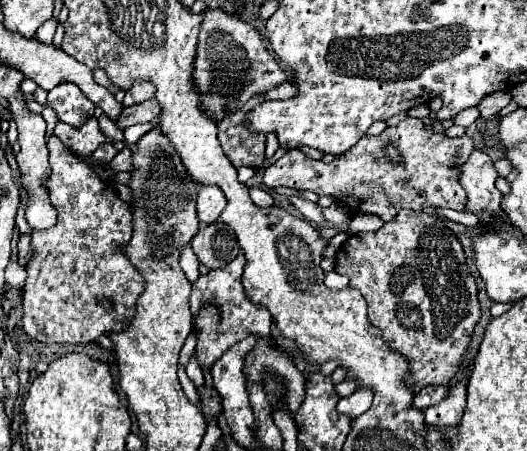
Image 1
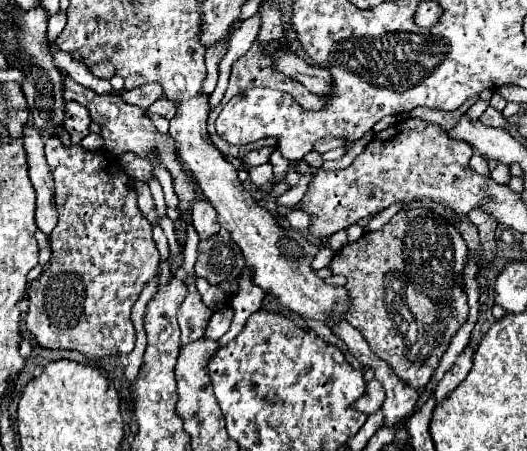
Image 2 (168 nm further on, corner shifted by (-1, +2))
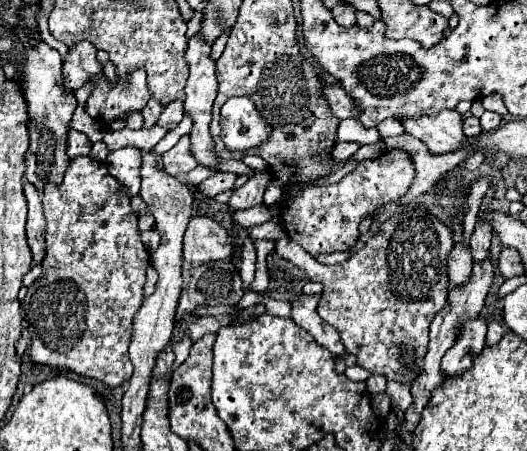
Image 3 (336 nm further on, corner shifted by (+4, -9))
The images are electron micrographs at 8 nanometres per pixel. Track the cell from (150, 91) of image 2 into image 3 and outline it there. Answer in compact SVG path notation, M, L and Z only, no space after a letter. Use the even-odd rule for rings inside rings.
M154 97L148 101L148 105L144 107L144 111L142 111L142 117L144 117L144 127L154 127L156 125L156 121L158 121L158 117L160 117L160 113L162 113L162 103L158 103Z

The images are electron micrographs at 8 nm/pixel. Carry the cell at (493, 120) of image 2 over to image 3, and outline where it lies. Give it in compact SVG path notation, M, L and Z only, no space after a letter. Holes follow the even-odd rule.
M468 117L468 119L464 119L464 123L462 123L462 131L464 131L468 137L474 137L474 135L482 133L480 121L478 121L476 117Z

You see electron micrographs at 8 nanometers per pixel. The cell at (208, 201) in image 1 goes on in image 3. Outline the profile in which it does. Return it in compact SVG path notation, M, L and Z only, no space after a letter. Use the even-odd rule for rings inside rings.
M192 217L184 233L184 261L202 265L208 261L230 259L234 243L226 229L210 217Z

